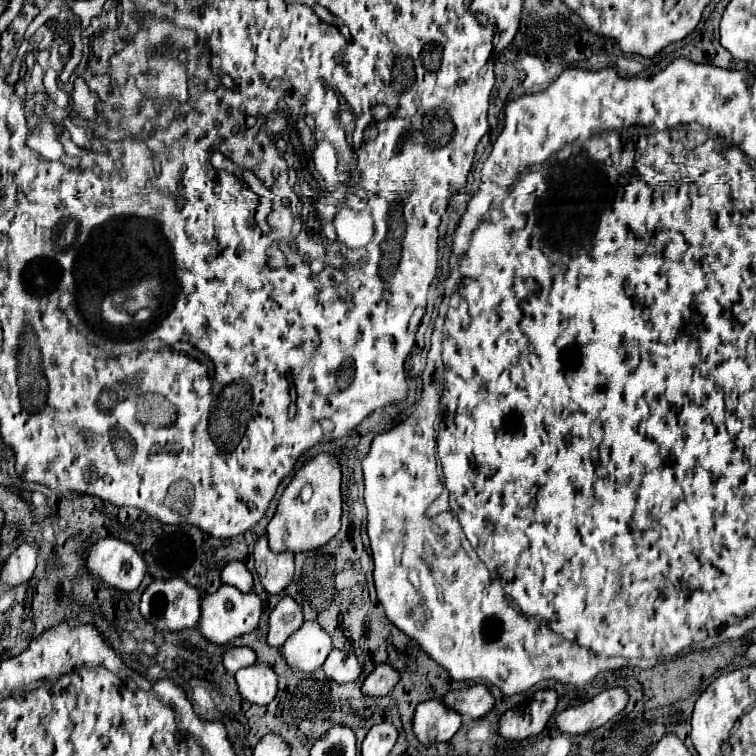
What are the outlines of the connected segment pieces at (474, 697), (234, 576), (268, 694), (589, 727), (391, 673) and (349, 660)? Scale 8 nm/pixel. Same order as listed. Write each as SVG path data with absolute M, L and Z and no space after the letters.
M482 683L470 685L470 687L460 689L460 691L450 691L442 699L448 707L452 707L458 713L462 713L464 717L472 717L472 719L484 717L494 707L494 695Z
M242 561L228 563L222 569L222 581L228 583L228 585L238 587L242 593L248 593L252 589L252 585L254 585L254 577L252 577L250 569L246 567L246 563L242 563Z
M254 663L236 673L240 695L256 705L268 705L278 691L278 675L268 663Z
M626 687L604 689L596 697L562 711L556 717L556 727L560 733L566 735L590 733L604 725L606 721L610 721L614 715L618 715L626 707L626 703L628 703Z
M382 663L382 665L378 665L378 667L366 677L364 687L362 687L362 693L374 695L374 697L388 695L398 681L400 681L398 669L394 669L394 667L388 665L388 663Z
M332 649L326 663L322 665L322 669L328 679L332 679L336 683L350 683L350 681L358 679L358 675L362 673L364 659L354 653Z

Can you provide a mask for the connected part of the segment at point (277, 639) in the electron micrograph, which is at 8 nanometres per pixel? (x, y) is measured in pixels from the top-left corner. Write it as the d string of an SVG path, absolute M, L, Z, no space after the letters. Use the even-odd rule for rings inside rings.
M284 595L280 603L270 613L270 629L268 629L268 643L272 647L282 647L282 643L304 623L302 605L290 597Z

